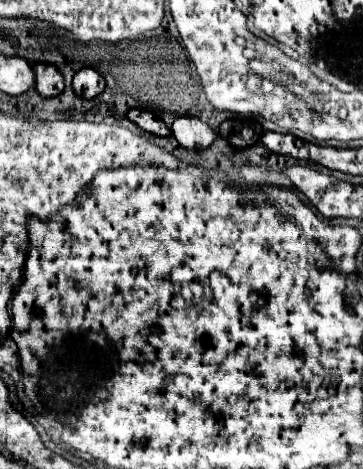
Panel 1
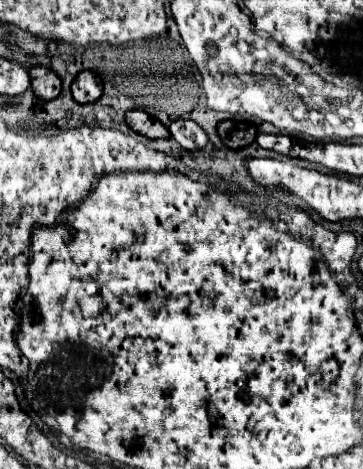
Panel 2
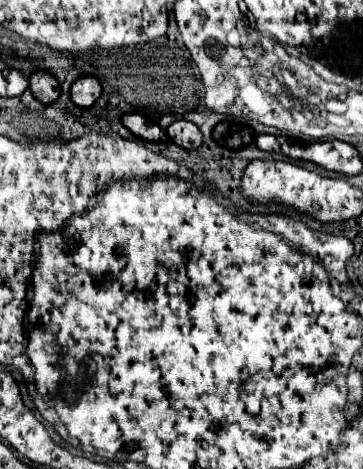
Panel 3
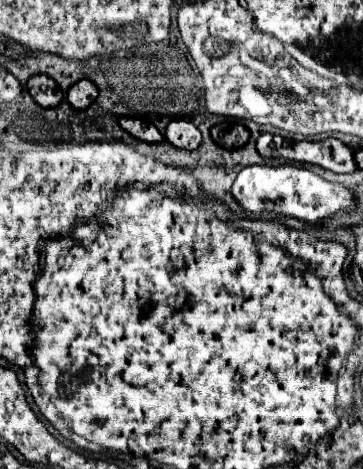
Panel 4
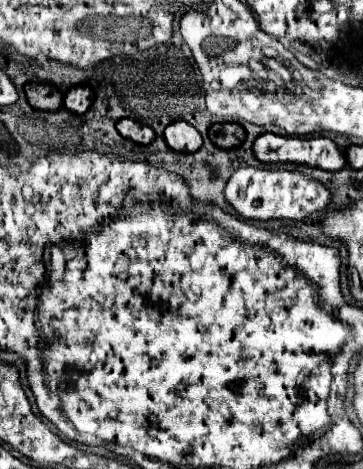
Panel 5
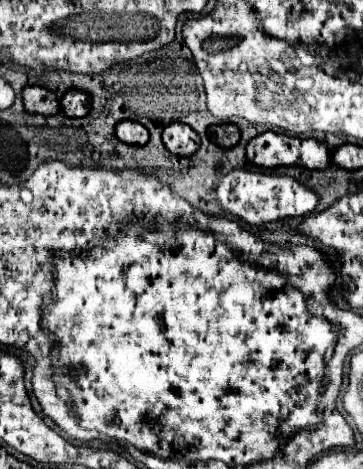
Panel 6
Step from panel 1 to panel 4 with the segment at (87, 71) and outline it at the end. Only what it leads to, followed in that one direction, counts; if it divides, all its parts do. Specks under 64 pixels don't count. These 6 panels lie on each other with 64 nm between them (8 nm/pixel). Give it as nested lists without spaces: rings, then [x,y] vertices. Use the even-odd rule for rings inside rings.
[[[78,80],[66,94],[70,106],[78,110],[86,110],[98,98],[98,86],[92,80]]]

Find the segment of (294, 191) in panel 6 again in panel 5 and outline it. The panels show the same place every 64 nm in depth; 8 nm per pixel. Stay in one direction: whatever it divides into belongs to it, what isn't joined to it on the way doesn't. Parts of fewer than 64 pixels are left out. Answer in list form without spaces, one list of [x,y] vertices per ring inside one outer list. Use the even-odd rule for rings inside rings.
[[[244,166],[238,168],[226,184],[226,200],[250,220],[270,220],[270,218],[292,218],[292,220],[306,220],[312,214],[324,210],[330,200],[332,192],[318,180],[290,170],[268,170],[268,168],[254,168]]]

